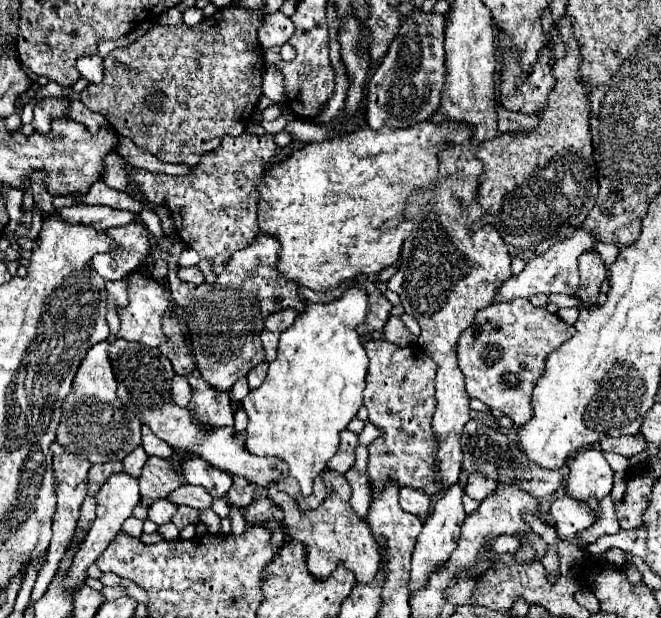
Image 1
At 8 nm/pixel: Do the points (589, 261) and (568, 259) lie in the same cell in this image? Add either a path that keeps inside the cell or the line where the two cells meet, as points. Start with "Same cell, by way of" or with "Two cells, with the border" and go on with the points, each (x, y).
Two cells, with the border (571, 295), (571, 293), (576, 291), (580, 281), (578, 270), (580, 254), (590, 250)

